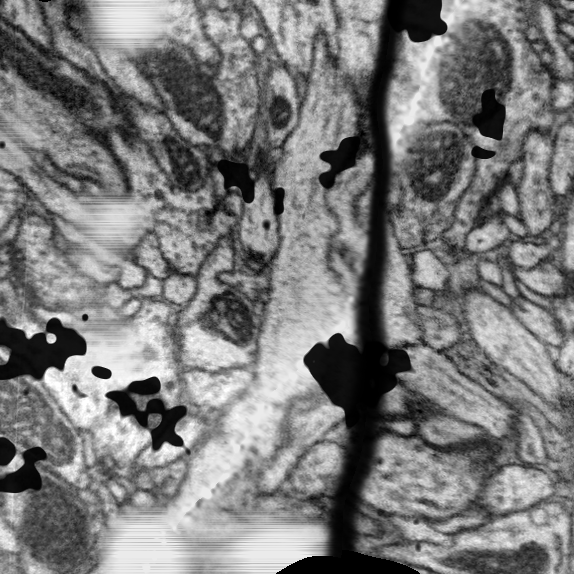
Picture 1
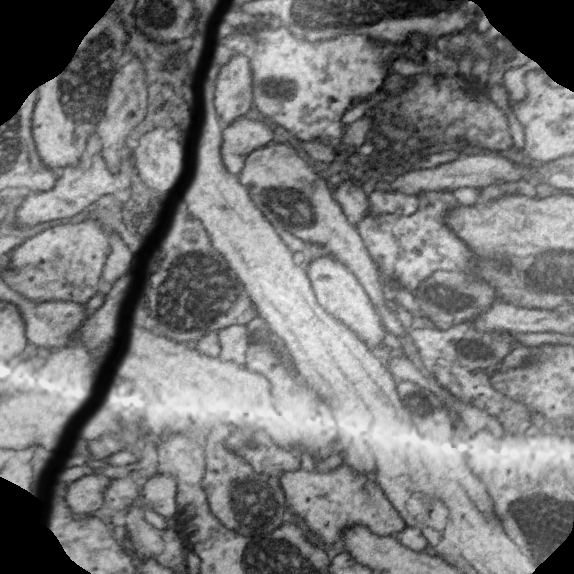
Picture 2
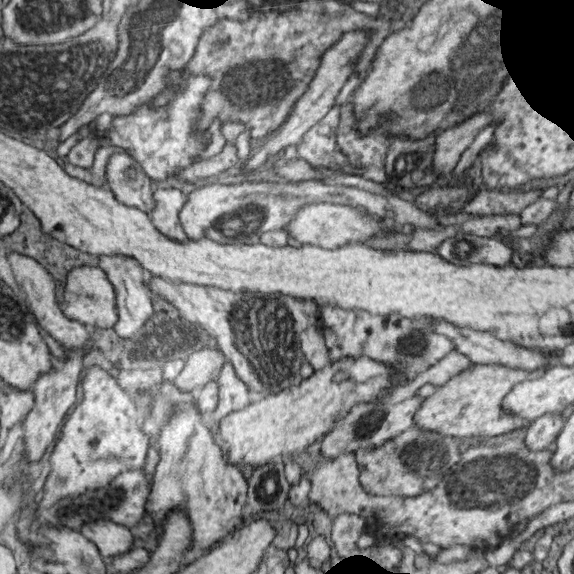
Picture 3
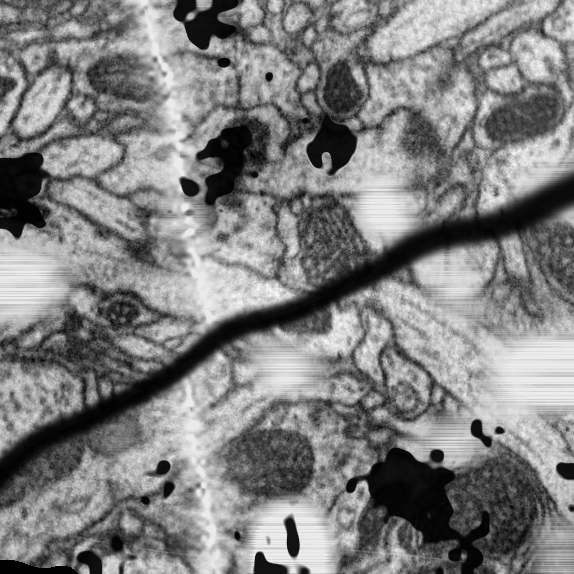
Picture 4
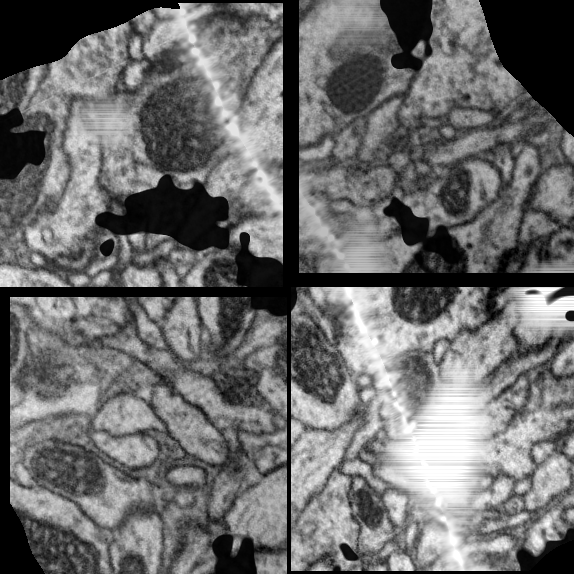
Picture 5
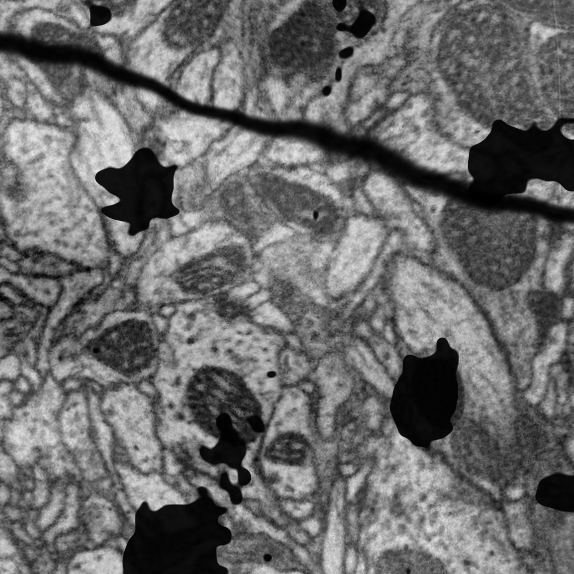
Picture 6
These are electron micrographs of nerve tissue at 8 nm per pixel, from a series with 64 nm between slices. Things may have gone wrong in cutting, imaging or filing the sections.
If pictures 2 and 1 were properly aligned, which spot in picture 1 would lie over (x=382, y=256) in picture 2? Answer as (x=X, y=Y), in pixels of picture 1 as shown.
(x=203, y=235)

